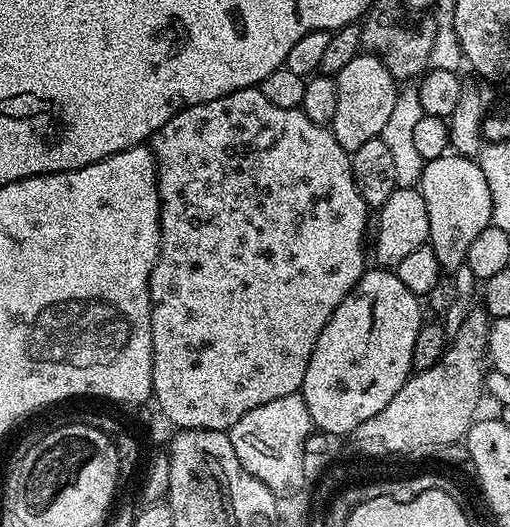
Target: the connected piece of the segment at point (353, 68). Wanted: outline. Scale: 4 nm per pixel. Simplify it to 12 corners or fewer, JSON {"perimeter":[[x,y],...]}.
{"perimeter":[[361,52],[334,75],[346,151],[381,137],[398,80]]}

